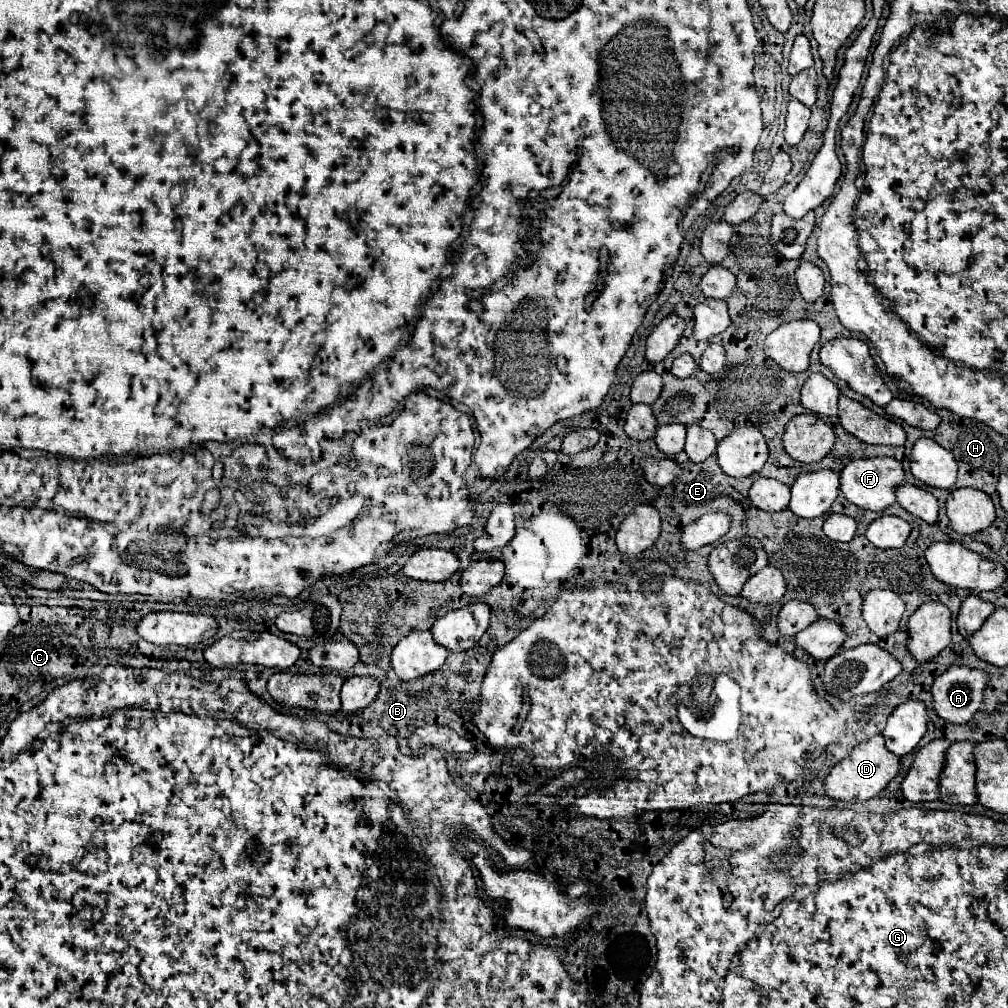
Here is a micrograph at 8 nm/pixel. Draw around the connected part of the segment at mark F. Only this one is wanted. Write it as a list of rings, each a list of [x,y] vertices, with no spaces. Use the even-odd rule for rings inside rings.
[[[857,458],[847,462],[841,472],[841,492],[845,498],[865,510],[881,512],[895,504],[895,490],[905,482],[905,470],[895,458]]]

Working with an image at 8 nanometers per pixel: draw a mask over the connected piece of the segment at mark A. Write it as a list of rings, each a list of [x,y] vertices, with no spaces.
[[[951,666],[933,682],[933,706],[937,714],[953,724],[967,724],[981,706],[983,690],[987,688],[987,672],[969,666]]]

